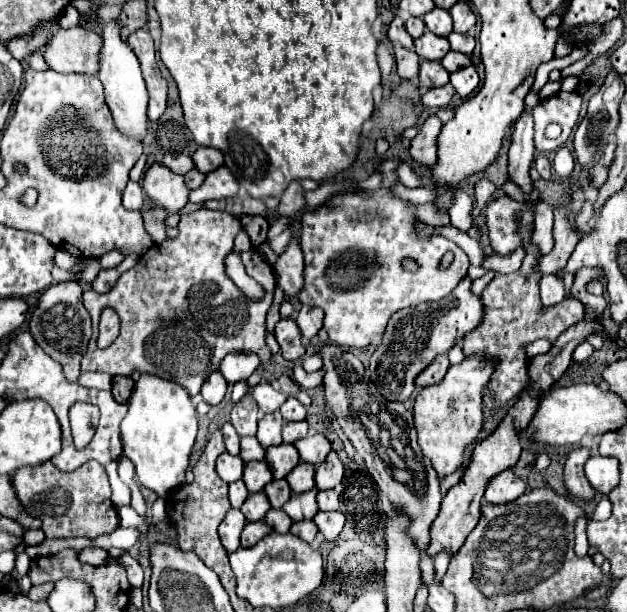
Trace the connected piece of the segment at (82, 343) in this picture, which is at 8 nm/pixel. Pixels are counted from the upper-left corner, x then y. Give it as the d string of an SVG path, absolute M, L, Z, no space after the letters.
M59 282L49 286L37 300L35 310L29 318L29 332L35 342L63 366L63 374L69 382L77 382L81 368L79 362L87 352L87 344L91 338L91 316L81 302L81 284L79 282Z

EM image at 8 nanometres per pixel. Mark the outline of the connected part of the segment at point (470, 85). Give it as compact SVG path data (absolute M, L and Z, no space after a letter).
M475 66L457 70L455 74L451 74L451 84L453 84L453 88L457 90L457 94L459 94L461 98L467 98L467 96L469 96L471 92L475 92L475 88L479 86L479 76L477 76Z

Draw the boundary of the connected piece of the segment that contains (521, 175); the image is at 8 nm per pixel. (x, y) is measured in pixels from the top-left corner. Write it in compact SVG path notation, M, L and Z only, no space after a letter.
M525 110L521 114L521 118L517 120L513 136L511 136L509 168L507 168L509 182L519 186L523 194L531 194L533 192L533 180L529 176L533 160L535 160L533 124L531 124L531 112Z

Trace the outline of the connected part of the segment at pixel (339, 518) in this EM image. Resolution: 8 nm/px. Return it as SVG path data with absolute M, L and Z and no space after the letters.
M317 512L313 522L317 524L319 532L325 534L327 540L335 540L345 524L345 516L341 512Z

